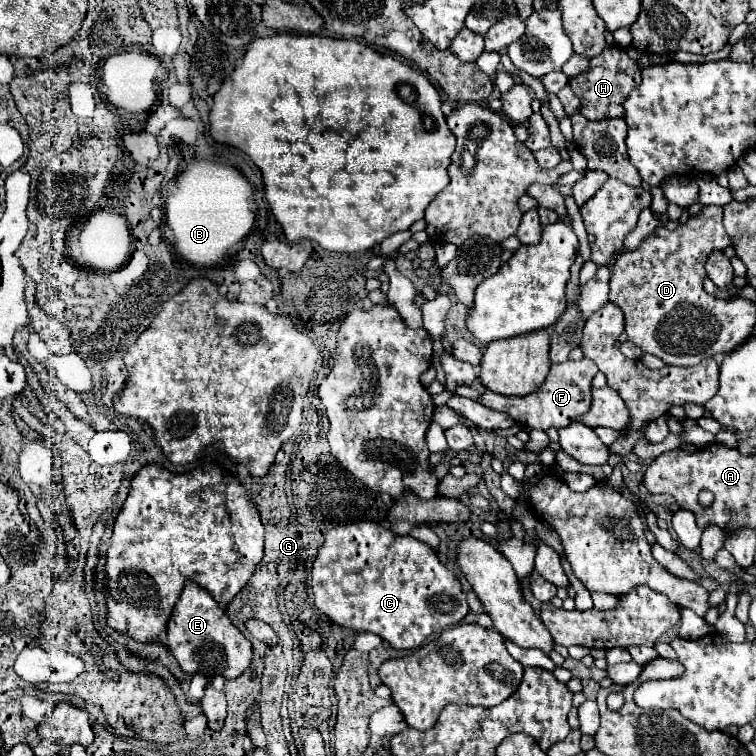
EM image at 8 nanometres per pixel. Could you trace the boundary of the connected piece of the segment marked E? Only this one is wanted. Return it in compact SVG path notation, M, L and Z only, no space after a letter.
M193 581L185 583L185 589L173 609L167 629L167 647L177 659L183 673L203 673L207 679L213 679L215 675L223 675L225 679L237 679L245 669L251 667L251 643L229 621L225 611L219 609L215 599Z

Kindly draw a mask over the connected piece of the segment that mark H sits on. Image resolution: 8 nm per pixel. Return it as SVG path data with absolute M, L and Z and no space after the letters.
M613 45L613 47L605 47L605 51L601 55L597 55L597 59L591 59L589 69L585 73L573 77L569 81L569 87L581 101L579 113L589 121L601 121L601 119L609 119L609 117L623 117L623 113L625 113L623 103L629 97L629 93L635 87L639 87L639 83L641 83L639 65L623 49Z

